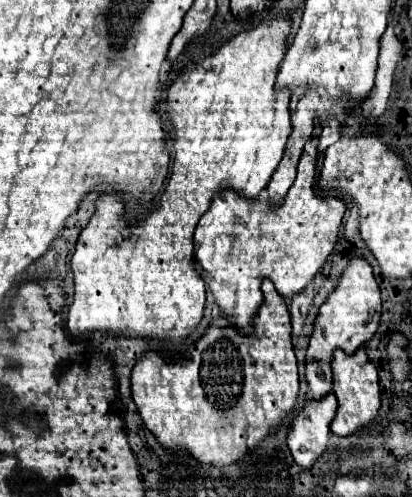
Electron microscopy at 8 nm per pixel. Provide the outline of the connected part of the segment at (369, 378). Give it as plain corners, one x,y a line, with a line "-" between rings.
357,349
351,355
347,355
343,351
335,351
333,361
331,361
331,369
333,369
333,393
339,403
337,415
331,421
331,431
339,437
347,437
377,417
379,405
381,405
379,379
377,379
375,365
367,359
363,349

